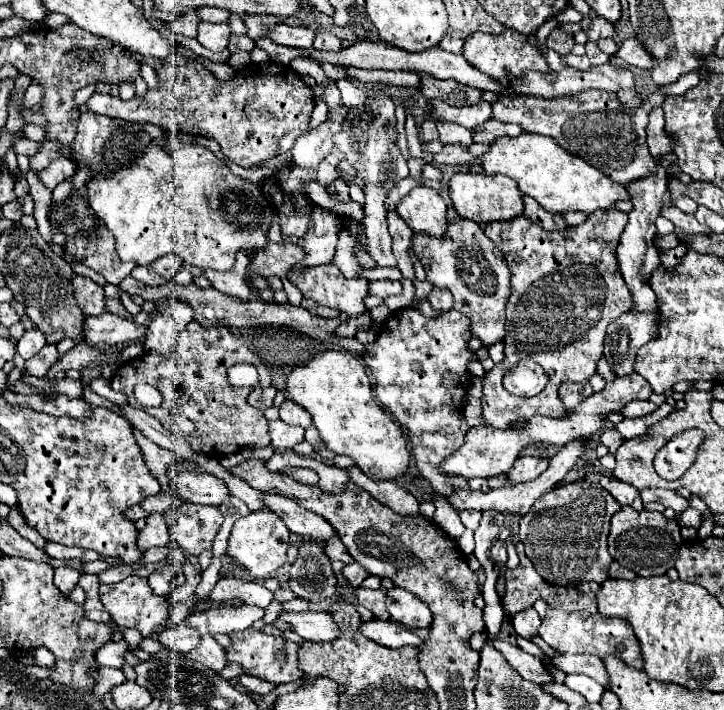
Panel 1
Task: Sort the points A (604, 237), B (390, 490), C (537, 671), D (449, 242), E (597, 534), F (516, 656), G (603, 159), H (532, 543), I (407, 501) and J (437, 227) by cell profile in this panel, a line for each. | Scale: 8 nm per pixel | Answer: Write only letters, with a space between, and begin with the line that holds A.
A
B I
C F
D
E H
G
J

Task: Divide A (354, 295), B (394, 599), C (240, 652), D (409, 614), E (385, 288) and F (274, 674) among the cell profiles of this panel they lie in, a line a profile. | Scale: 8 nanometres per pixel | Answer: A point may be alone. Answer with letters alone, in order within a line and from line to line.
A
B D
C F
E

